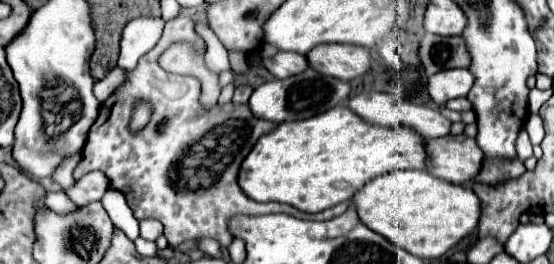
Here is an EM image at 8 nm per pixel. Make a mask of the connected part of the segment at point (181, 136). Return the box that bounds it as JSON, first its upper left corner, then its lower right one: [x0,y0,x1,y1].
[80,16,348,248]

